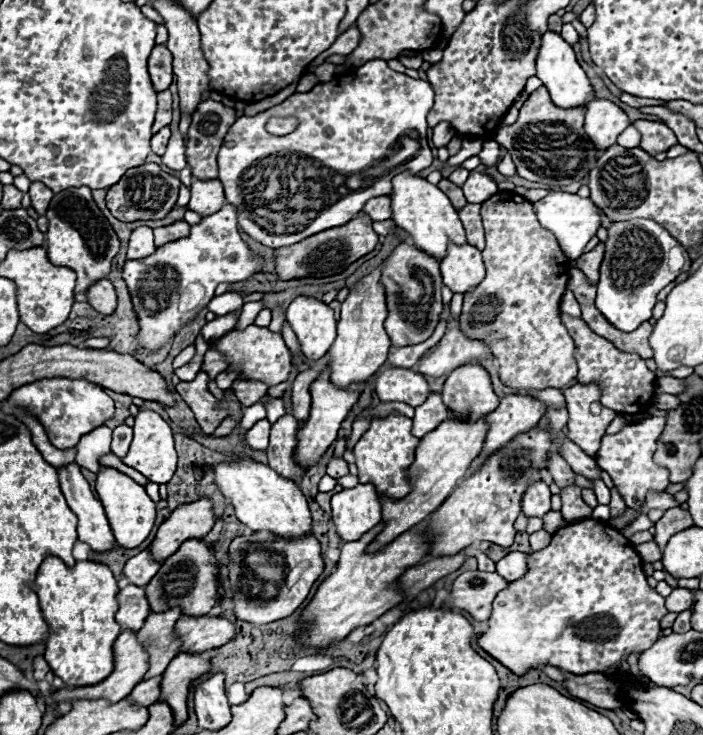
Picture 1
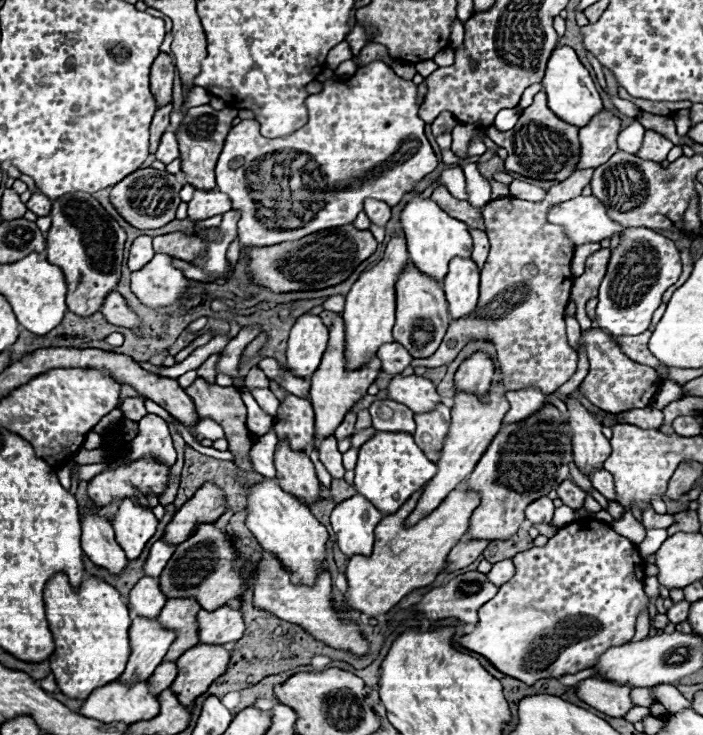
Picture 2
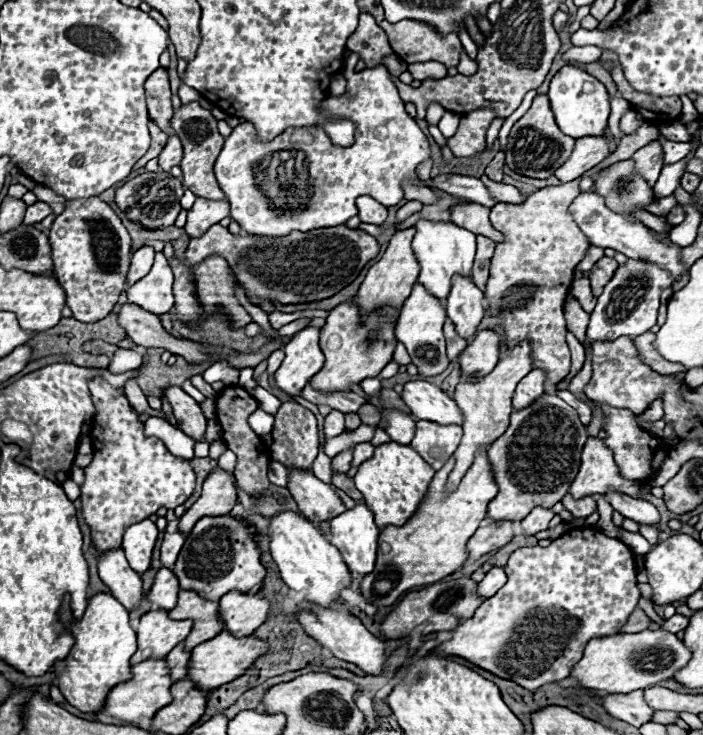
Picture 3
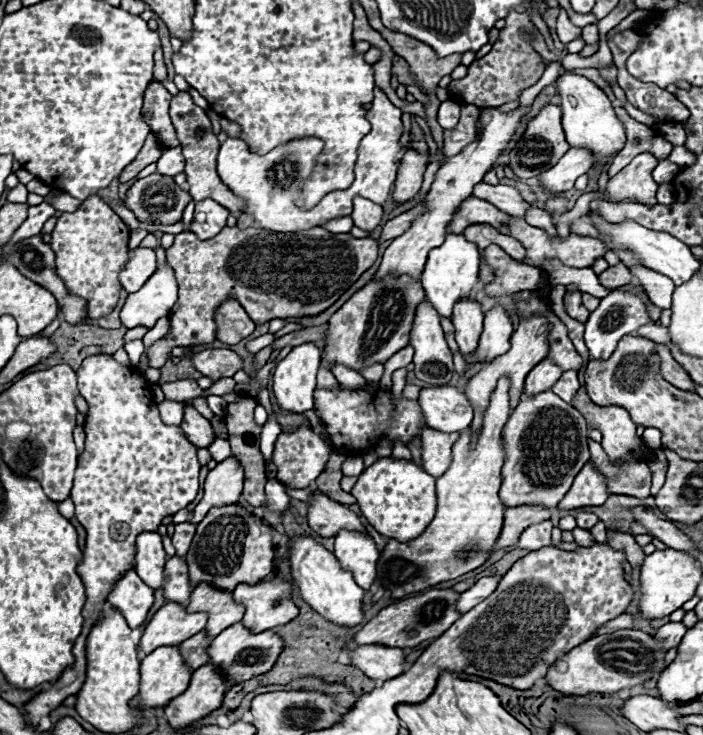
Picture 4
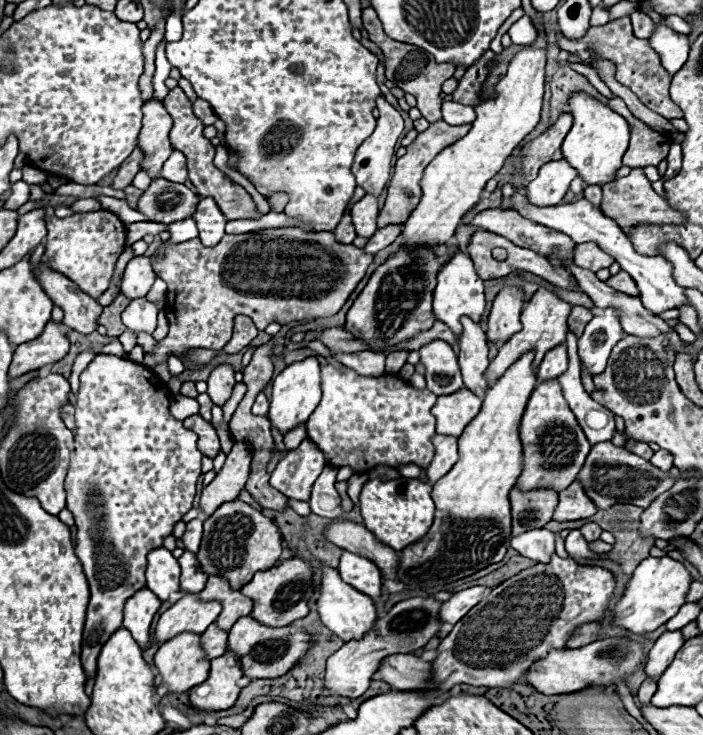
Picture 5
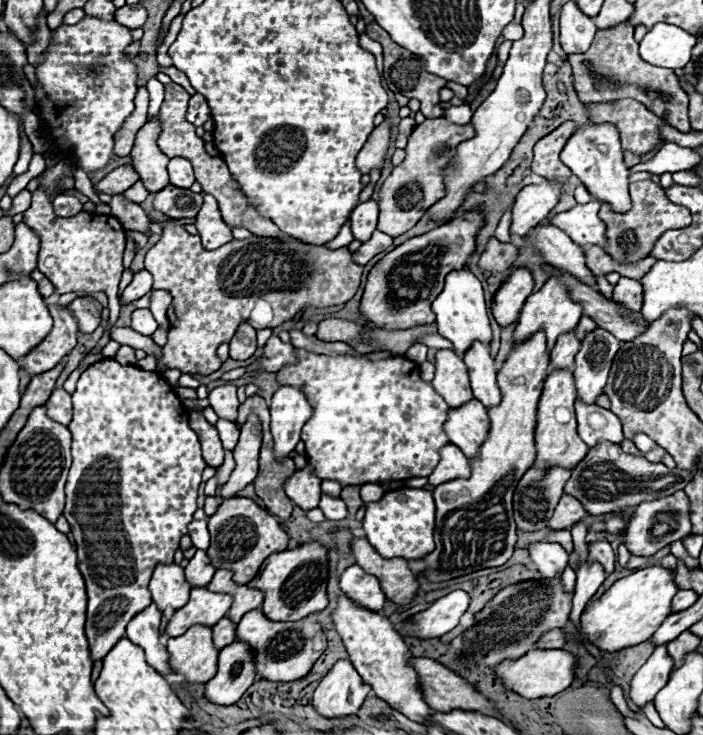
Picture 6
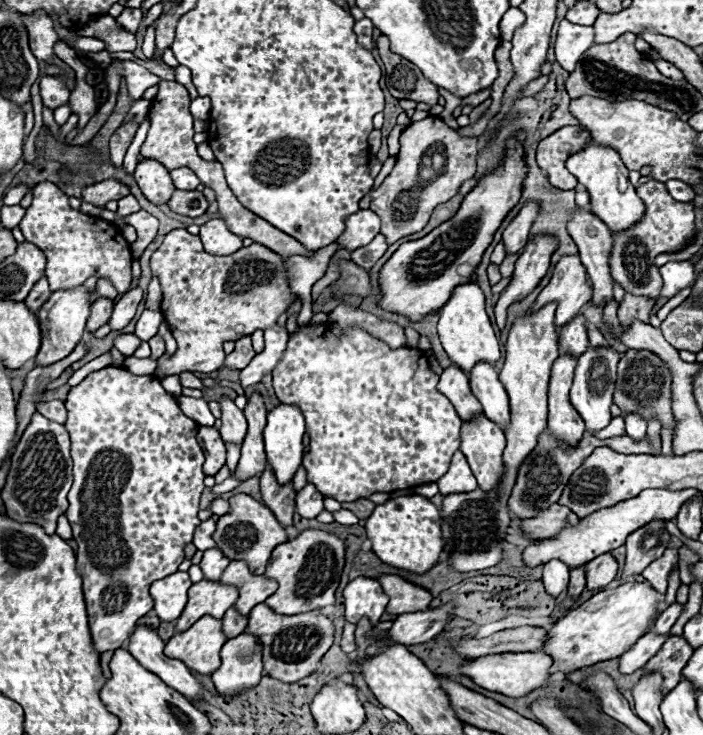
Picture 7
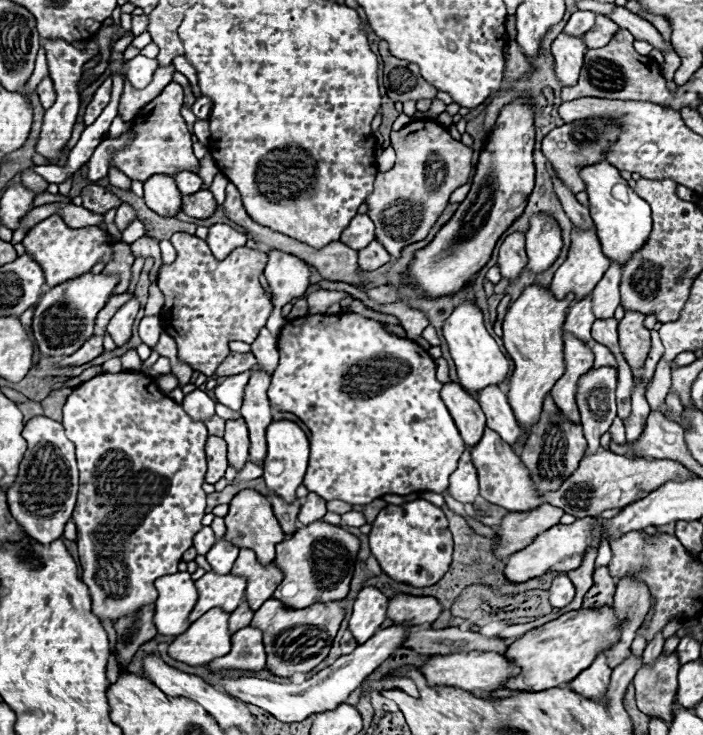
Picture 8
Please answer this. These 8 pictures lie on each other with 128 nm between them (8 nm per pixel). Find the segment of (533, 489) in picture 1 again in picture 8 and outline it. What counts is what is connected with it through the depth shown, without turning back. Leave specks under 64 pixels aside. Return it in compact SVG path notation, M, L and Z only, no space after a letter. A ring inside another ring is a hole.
M562 574L562 576L554 578L554 582L552 582L552 588L550 588L550 604L554 608L566 608L572 602L574 594L576 592L574 592L574 586L572 586L570 578Z

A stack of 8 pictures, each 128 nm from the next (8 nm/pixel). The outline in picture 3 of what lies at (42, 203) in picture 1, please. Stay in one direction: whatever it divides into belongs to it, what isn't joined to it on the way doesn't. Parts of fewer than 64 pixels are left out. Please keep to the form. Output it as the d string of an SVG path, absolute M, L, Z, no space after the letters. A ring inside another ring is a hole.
M36 202L36 204L28 206L26 216L24 216L24 226L34 226L34 224L42 222L48 214L52 214L50 206L48 206L48 204L44 204L44 202Z

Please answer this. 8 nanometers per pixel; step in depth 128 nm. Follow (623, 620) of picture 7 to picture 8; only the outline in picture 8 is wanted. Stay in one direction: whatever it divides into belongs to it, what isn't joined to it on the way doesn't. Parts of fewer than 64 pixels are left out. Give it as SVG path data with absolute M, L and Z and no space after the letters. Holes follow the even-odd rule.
M614 608L600 610L572 610L560 618L546 622L518 638L514 638L504 652L504 656L520 668L520 674L508 678L502 688L522 690L522 692L540 692L544 688L562 686L576 678L580 670L586 670L596 654L604 652L618 638L616 634L616 614Z

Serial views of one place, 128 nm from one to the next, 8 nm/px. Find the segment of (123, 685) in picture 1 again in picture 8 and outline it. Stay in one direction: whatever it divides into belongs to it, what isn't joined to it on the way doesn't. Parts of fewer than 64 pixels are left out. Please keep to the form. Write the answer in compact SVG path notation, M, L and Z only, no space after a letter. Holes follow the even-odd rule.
M206 572L200 580L196 580L198 588L198 602L190 614L190 622L206 614L210 608L224 608L226 612L232 612L238 608L238 604L244 598L246 590L246 578L244 576L234 576L234 574L216 574L216 572Z

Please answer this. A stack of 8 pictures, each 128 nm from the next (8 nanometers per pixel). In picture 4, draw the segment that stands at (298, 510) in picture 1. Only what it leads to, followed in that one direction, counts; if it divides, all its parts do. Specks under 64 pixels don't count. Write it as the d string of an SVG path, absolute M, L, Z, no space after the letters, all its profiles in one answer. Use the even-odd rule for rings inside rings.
M304 536L304 538L298 538L296 542L292 542L290 564L292 564L292 582L300 588L302 598L320 616L324 616L326 620L330 620L338 626L346 626L346 628L354 628L354 626L362 624L364 590L354 582L350 572L344 572L340 568L334 554L330 554L324 546L314 542L314 538Z

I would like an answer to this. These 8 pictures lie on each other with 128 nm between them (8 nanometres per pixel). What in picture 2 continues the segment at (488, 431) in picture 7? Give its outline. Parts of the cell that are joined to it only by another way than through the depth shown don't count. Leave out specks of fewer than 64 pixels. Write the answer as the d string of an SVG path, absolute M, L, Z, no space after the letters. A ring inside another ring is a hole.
M398 374L398 376L388 384L388 398L394 400L394 402L400 402L400 404L404 404L404 406L408 406L414 414L424 414L424 412L428 412L428 410L434 410L434 408L442 402L440 394L436 392L436 386L434 386L428 378L422 378L422 376L416 376L416 374L406 376L406 378L402 378L402 376Z

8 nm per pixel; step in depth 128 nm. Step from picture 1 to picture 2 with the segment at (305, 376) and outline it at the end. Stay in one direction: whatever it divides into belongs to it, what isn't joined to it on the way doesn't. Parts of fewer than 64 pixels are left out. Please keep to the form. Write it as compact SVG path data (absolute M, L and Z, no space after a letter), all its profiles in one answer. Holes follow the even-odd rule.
M288 394L274 416L278 440L288 442L292 450L308 450L314 446L314 410L304 398Z

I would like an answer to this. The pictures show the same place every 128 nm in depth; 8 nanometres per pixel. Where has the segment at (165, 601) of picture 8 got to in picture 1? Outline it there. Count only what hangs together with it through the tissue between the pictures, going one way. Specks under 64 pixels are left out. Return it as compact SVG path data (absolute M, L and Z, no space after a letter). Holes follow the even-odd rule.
M102 466L102 470L98 472L98 480L96 480L96 492L106 510L116 542L128 550L140 546L148 538L154 526L154 518L156 518L156 504L150 500L146 490L140 484L136 484L132 478L128 478L126 474L118 472L116 468Z

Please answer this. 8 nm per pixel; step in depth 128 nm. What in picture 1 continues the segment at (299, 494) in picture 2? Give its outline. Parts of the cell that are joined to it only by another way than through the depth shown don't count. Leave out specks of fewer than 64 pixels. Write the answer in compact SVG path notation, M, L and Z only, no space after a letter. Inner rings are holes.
M282 416L270 430L270 446L266 448L268 464L288 480L302 480L306 470L296 462L294 448L296 448L296 432L300 424L290 416Z

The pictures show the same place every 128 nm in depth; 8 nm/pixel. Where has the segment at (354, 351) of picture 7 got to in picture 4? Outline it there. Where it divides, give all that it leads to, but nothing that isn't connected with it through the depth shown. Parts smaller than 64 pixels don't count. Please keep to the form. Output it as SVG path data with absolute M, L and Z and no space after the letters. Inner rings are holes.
M336 384L332 388L318 388L314 412L322 422L332 448L346 456L362 456L376 448L382 440L388 440L390 446L394 446L396 442L408 446L412 440L418 440L422 430L426 428L424 414L416 400L408 400L404 396L394 398L392 392L368 384L356 390L342 384Z

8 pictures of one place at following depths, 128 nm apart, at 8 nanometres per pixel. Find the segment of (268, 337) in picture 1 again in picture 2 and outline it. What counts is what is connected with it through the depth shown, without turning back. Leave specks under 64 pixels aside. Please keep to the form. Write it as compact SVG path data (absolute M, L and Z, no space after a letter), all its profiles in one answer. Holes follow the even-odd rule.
M264 358L264 360L258 364L258 368L262 368L270 380L276 380L276 378L278 378L280 366L278 366L276 358ZM284 370L282 378L280 378L280 384L294 396L300 396L300 398L308 398L308 382L302 380L302 378L294 378L290 372Z

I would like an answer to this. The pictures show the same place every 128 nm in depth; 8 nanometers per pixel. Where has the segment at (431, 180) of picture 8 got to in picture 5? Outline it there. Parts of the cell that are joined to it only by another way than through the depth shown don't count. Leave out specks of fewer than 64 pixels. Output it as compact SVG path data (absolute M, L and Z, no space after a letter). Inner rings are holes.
M440 120L436 124L432 122L424 132L418 132L416 140L408 146L408 152L396 160L394 174L386 186L386 202L384 202L380 216L378 216L378 228L392 226L392 224L404 224L408 220L408 214L412 214L412 210L420 204L420 198L422 198L422 182L420 180L422 180L424 168L432 162L432 158L436 158L436 154L440 150L444 150L452 142L464 138L468 134L468 130L470 130L470 124L450 126L444 120Z

